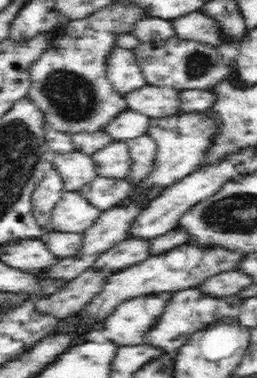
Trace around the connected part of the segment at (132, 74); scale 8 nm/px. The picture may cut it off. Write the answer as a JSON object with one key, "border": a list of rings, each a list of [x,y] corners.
{"border":[[[114,48],[108,62],[107,74],[116,90],[124,95],[147,84],[143,67],[139,65],[138,58],[132,50]]]}

